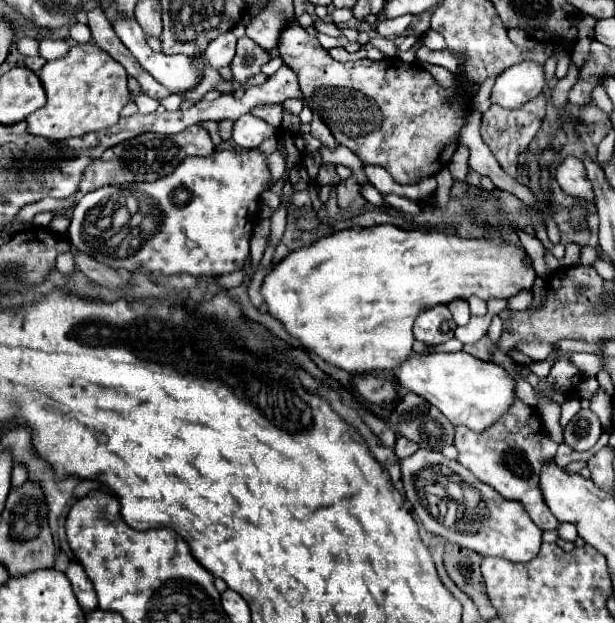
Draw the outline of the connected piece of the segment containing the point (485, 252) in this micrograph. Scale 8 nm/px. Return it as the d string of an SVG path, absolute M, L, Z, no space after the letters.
M373 225L373 227L367 227L367 229L345 229L345 231L339 231L339 233L333 233L333 235L327 235L323 239L319 239L315 245L309 245L309 247L303 247L303 249L297 249L293 253L289 253L263 281L263 287L261 287L261 293L267 301L267 307L269 307L269 313L273 317L277 317L289 335L297 337L309 351L317 353L319 357L323 357L327 363L335 365L335 367L341 367L349 373L365 373L365 371L393 371L397 369L409 355L412 353L413 343L415 341L413 337L413 323L417 319L417 315L421 311L427 311L435 305L449 305L451 301L455 299L463 299L467 301L471 295L477 295L479 299L483 301L489 301L489 299L509 299L515 297L519 291L523 289L531 289L537 274L532 266L527 266L524 259L519 259L517 255L526 255L526 253L519 248L510 244L502 243L495 245L487 239L467 239L467 237L459 237L459 235L453 235L453 233L437 233L437 231L403 231L395 225Z

